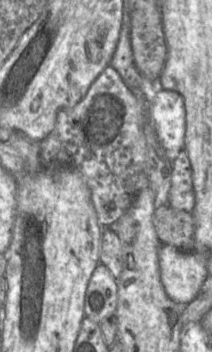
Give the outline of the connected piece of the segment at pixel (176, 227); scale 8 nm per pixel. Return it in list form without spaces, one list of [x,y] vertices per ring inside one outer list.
[[[169,205],[158,207],[153,223],[162,244],[173,246],[184,252],[193,252],[195,222],[192,212],[178,210]]]

